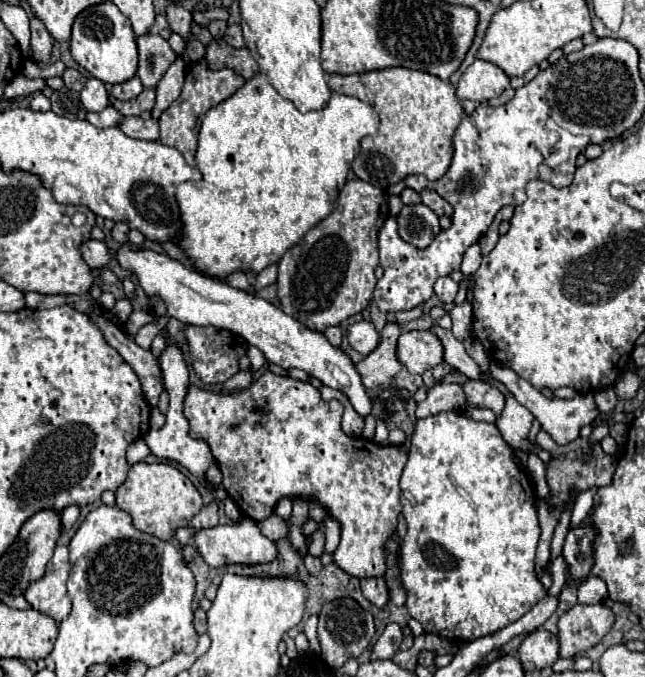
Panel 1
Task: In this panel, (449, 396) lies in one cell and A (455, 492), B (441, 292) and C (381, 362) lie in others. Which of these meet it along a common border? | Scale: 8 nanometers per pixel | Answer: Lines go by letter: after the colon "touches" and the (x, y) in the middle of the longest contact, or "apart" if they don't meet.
A: touches (437, 413)
B: apart
C: apart

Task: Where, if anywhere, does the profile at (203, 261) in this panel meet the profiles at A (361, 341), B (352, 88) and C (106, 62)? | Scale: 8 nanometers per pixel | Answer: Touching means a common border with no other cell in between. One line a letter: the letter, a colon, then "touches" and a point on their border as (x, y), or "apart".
A: apart
B: touches (376, 117)
C: apart

